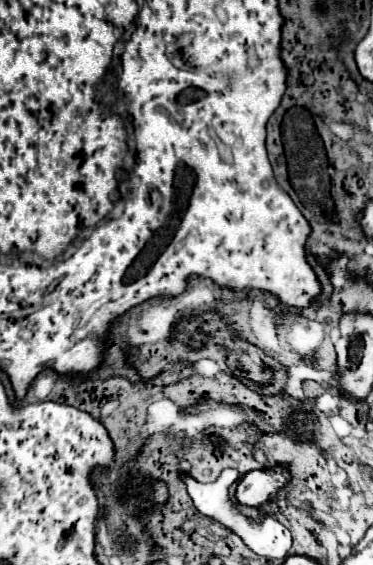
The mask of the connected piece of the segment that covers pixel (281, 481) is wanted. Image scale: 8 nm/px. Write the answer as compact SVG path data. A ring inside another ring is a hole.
M285 466L247 472L237 484L237 500L245 506L257 508L263 502L275 498L279 488L283 488L287 482L289 472Z

